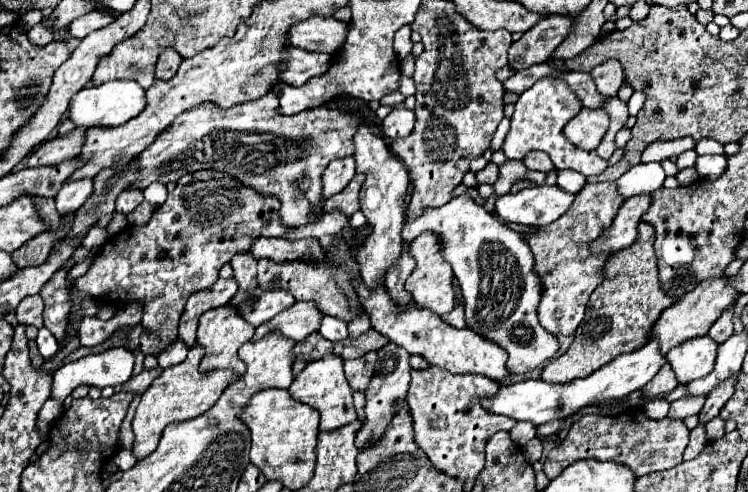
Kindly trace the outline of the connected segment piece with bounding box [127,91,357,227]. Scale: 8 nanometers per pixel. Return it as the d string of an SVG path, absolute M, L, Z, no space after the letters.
M267 93L255 101L247 101L241 107L257 107L251 113L231 115L233 109L217 109L213 105L199 105L181 113L171 127L167 127L145 151L135 157L139 177L127 189L145 189L153 181L163 185L177 183L179 177L199 171L217 169L231 173L243 185L253 187L263 195L275 195L281 201L279 215L287 227L301 227L313 223L313 207L323 203L321 175L325 167L339 157L355 153L351 137L355 135L355 123L351 115L339 109L307 109L297 115L281 115L277 111L279 99L275 93Z

